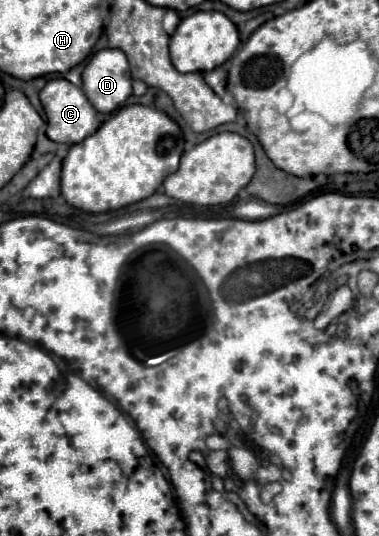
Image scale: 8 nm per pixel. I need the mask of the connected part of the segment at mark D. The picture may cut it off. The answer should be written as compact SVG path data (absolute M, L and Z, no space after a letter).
M121 49L97 51L83 71L83 91L99 113L117 111L131 95L131 81Z

